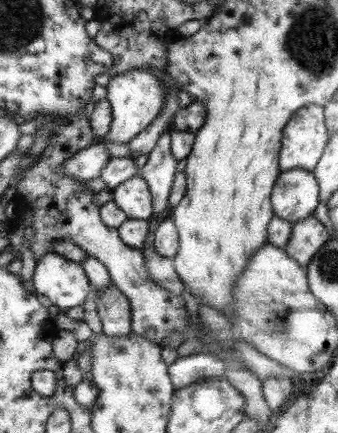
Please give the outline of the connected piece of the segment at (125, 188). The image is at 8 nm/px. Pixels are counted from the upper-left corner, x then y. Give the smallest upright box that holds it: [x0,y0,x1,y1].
[111,174,152,220]

